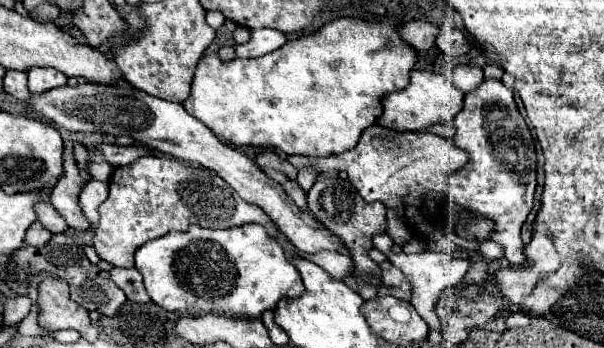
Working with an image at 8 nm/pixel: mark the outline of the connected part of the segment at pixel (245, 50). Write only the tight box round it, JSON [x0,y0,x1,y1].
[235,28,287,58]

